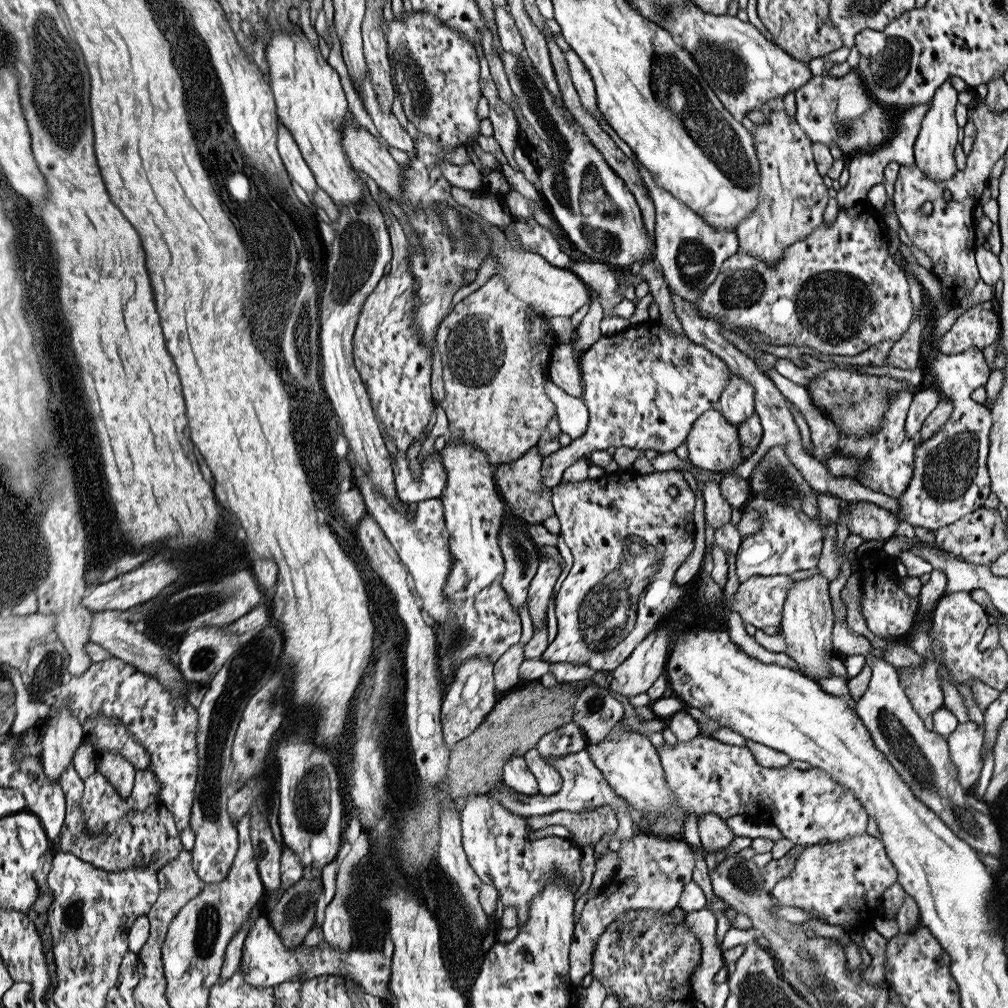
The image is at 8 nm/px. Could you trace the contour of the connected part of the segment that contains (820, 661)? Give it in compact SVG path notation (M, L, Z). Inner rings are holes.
M813 574L805 580L791 582L791 586L785 592L785 604L783 604L783 618L779 624L779 632L785 636L783 642L787 642L785 654L789 654L797 664L799 672L811 680L819 680L823 676L831 674L829 660L835 656L833 648L833 628L835 618L831 612L831 598L829 598L829 586L825 576Z

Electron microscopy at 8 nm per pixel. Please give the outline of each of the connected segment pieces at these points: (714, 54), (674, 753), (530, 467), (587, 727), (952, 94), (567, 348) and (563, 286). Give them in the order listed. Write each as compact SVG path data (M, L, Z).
M689 6L687 10L673 8L671 26L665 30L677 44L695 56L705 80L737 122L741 122L749 112L761 110L769 100L803 88L811 78L815 78L809 70L809 62L791 56L775 42L765 40L763 34L747 20L731 18L727 14L713 16L697 6Z
M703 736L691 742L679 742L677 746L665 744L657 748L657 752L667 782L671 782L671 790L675 790L679 798L681 814L695 814L701 818L711 812L721 820L745 814L751 822L779 828L795 846L843 844L845 840L867 834L869 814L865 806L825 770L811 768L799 772L791 766L781 770L763 768L749 748L721 744L715 738Z
M531 448L531 452L527 452L525 456L521 456L521 460L515 460L511 464L501 464L495 466L495 482L497 488L507 504L507 512L509 516L515 516L523 522L531 524L543 524L551 534L559 534L561 532L561 524L559 524L559 516L553 510L553 502L551 502L551 492L541 492L541 468L543 468L543 456Z
M587 686L575 702L573 722L585 730L589 744L601 744L625 718L623 712L621 702L609 696L609 690L601 686Z
M951 82L941 84L941 88L937 88L933 100L929 102L929 110L923 118L917 142L915 142L915 162L931 180L945 182L951 178L951 174L955 172L955 162L953 162L953 150L957 146L959 140L959 126L955 120L955 108L957 108L957 94L959 90L953 88Z
M557 344L551 350L549 358L549 378L559 390L569 396L583 398L583 378L581 378L581 356L583 352L575 352L571 344Z
M487 230L487 234L491 236L491 246L493 246L491 254L497 256L497 262L501 264L499 276L503 276L507 280L509 292L519 296L521 302L527 302L527 306L535 306L535 310L539 310L539 314L543 314L543 318L549 318L549 320L557 318L557 316L573 318L581 310L581 306L585 306L593 300L593 292L575 272L557 268L539 254L533 254L533 252L521 254L519 250L515 250L511 246L511 242L505 238L503 230Z

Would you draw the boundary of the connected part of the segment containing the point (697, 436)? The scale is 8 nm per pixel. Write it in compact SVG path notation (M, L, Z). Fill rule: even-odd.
M717 408L703 412L703 416L697 418L693 424L691 434L687 436L687 452L689 452L689 462L693 466L711 470L711 472L727 472L743 464L745 458L741 458L741 440L737 434L737 426L733 426Z

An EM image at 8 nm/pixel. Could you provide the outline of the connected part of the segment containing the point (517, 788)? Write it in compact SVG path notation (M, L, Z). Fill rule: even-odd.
M511 758L503 766L503 778L491 792L509 790L511 794L523 794L523 796L539 796L539 782L529 772L523 758Z

